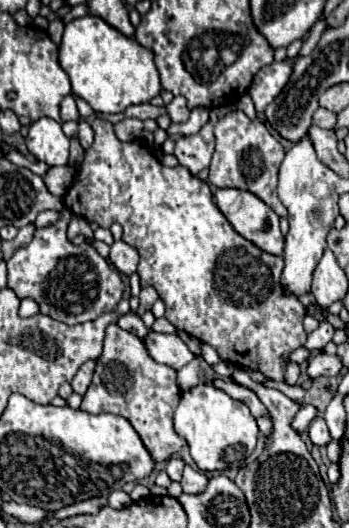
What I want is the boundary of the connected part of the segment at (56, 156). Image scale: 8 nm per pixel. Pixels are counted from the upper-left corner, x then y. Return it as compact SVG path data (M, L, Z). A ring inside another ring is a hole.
M40 118L30 124L26 136L28 150L48 166L66 166L70 138L62 132L60 124L52 118Z

